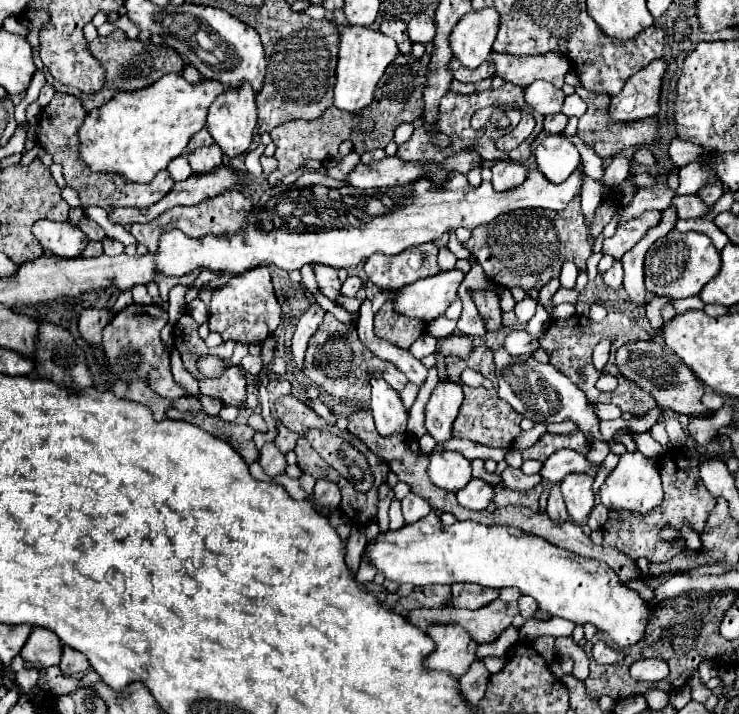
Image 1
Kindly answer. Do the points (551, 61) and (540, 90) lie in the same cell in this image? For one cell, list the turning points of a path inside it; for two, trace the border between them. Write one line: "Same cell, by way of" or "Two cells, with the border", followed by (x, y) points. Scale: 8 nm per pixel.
Two cells, with the border (524, 89), (530, 87), (530, 84), (533, 84), (536, 80), (541, 79), (547, 80), (554, 86), (562, 89)

